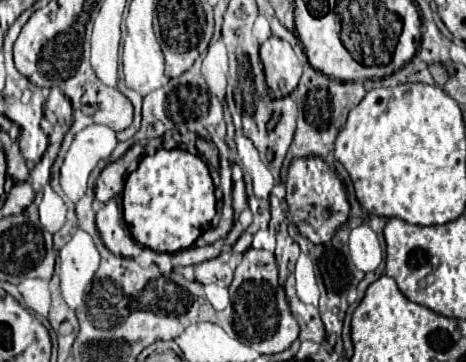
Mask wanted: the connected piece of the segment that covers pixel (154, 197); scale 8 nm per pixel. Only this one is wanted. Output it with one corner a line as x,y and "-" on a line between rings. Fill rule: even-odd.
160,148
154,156
144,156
128,176
122,196
126,226
136,242
154,252
180,252
194,246
216,214
214,184
204,160
186,150

